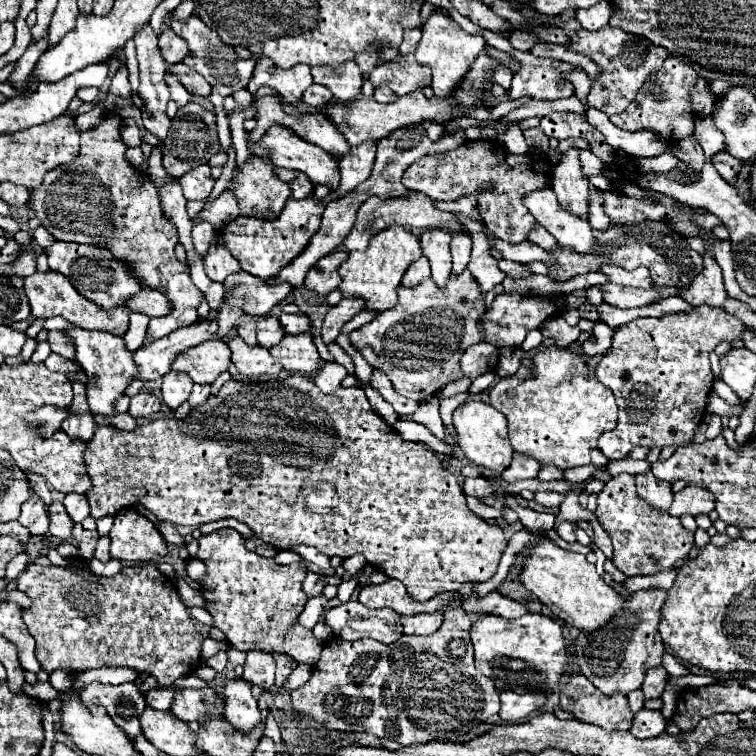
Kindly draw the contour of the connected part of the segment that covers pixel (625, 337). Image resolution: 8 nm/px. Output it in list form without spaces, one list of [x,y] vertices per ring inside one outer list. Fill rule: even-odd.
[[[702,305],[693,308],[690,312],[678,312],[673,315],[665,315],[665,317],[639,317],[627,325],[621,325],[621,327],[615,327],[613,329],[613,345],[611,345],[611,353],[605,355],[599,365],[595,367],[595,377],[613,391],[615,399],[617,399],[617,405],[619,405],[619,423],[613,431],[605,431],[601,437],[599,437],[599,449],[603,451],[603,455],[607,459],[623,459],[633,447],[647,447],[647,449],[663,449],[663,447],[687,447],[693,443],[693,435],[695,435],[695,429],[699,427],[703,415],[705,415],[705,407],[707,407],[707,397],[709,397],[709,391],[713,387],[713,371],[711,371],[711,365],[709,365],[709,355],[711,351],[715,351],[715,347],[721,343],[721,341],[727,341],[731,343],[733,339],[741,339],[743,337],[743,331],[745,331],[745,325],[733,315],[725,312],[721,308],[709,307],[708,305]]]

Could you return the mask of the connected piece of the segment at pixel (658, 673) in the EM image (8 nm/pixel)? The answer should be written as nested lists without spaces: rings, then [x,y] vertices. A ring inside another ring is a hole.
[[[657,667],[657,669],[647,671],[645,681],[643,681],[643,687],[641,687],[645,699],[661,697],[661,693],[665,691],[665,679],[667,679],[667,671],[663,667]]]

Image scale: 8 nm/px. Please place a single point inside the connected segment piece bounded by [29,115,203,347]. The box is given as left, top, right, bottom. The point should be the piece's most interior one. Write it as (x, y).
(99, 199)

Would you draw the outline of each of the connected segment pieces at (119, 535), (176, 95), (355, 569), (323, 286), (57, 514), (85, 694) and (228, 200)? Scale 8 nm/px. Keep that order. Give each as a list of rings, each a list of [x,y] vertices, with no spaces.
[[[123,509],[115,515],[109,539],[111,557],[119,561],[159,561],[167,555],[163,535],[135,509]]]
[[[169,83],[169,91],[171,91],[171,99],[173,99],[179,107],[183,107],[183,105],[187,105],[187,103],[191,101],[187,89],[185,89],[181,83]]]
[[[355,555],[355,557],[349,557],[349,559],[345,559],[341,567],[343,567],[343,569],[349,573],[349,575],[355,575],[355,573],[359,573],[359,571],[361,571],[361,567],[363,567],[365,563],[367,563],[367,561],[365,561],[361,555],[359,555],[359,557]]]
[[[339,249],[339,251],[333,251],[331,255],[319,259],[319,263],[315,263],[315,267],[311,267],[311,271],[307,273],[305,287],[319,295],[327,295],[333,289],[337,289],[337,285],[341,281],[337,269],[347,257],[349,257],[349,253],[347,251],[343,253],[343,249]]]
[[[51,503],[49,507],[49,533],[61,541],[71,541],[73,521],[67,515],[63,503]]]
[[[91,683],[87,689],[81,691],[81,701],[85,705],[99,705],[105,707],[113,721],[129,735],[143,735],[139,727],[139,715],[145,711],[147,703],[141,691],[137,691],[135,683],[123,685],[101,685]]]
[[[225,189],[217,199],[213,199],[207,207],[203,207],[201,213],[197,213],[193,225],[199,221],[209,221],[213,223],[215,229],[221,229],[223,223],[229,223],[237,215],[239,215],[239,201],[235,199],[235,195],[229,195],[229,189]]]

